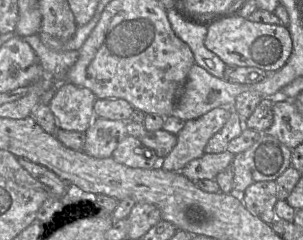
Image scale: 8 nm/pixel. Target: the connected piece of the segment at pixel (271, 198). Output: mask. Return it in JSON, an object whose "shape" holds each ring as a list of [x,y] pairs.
{"shape":[[[261,181],[251,184],[239,194],[240,198],[253,215],[272,224],[276,219],[274,206],[277,202],[277,184],[275,181]]]}

